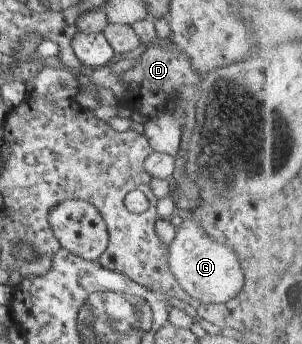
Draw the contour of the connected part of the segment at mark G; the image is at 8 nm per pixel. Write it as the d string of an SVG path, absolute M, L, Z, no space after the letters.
M188 215L176 228L168 250L167 268L170 276L175 278L180 288L191 298L196 298L205 304L223 304L239 294L243 285L243 274L237 254L231 248L217 244L201 230L195 218Z

